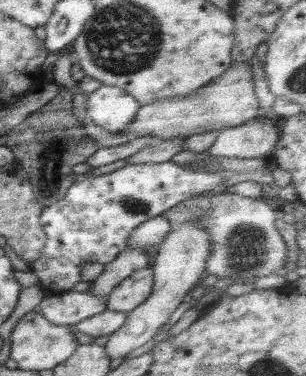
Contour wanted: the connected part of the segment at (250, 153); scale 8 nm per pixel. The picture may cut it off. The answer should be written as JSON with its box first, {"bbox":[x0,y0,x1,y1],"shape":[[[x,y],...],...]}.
{"bbox":[203,118,279,159],"shape":[[[271,118],[251,119],[220,130],[216,141],[203,154],[242,159],[266,156],[275,149],[279,136],[278,121]]]}

